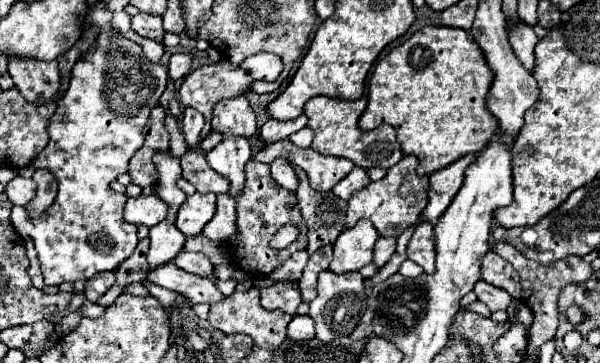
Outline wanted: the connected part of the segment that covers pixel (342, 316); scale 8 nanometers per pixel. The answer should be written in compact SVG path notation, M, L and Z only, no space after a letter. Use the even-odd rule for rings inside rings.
M324 271L318 277L318 297L310 303L310 317L316 321L316 337L324 343L330 343L332 337L340 337L340 331L350 335L356 323L368 309L368 297L364 287L364 277L360 273L342 273L336 275L332 271Z

